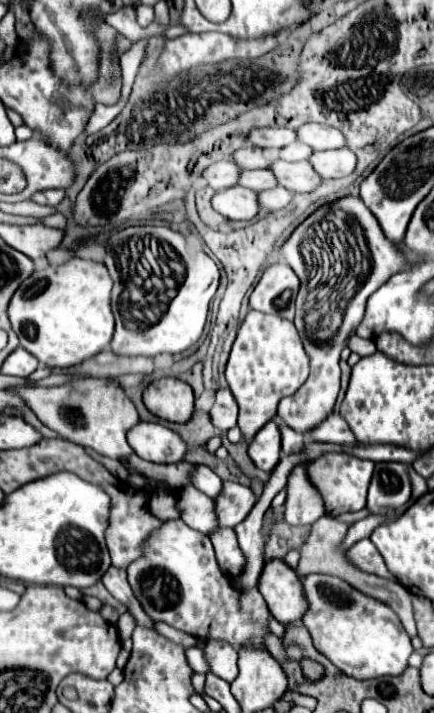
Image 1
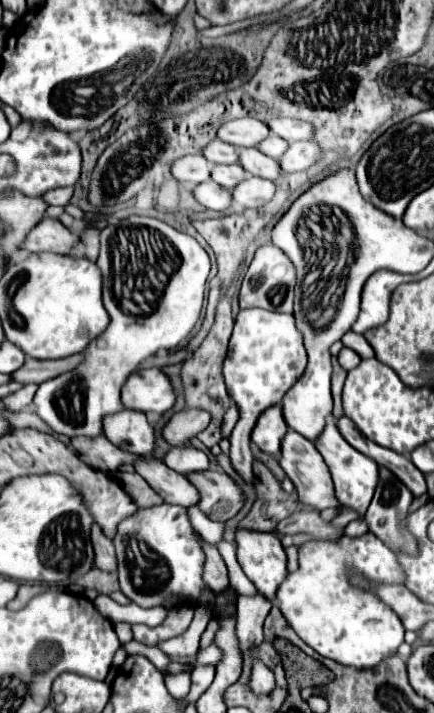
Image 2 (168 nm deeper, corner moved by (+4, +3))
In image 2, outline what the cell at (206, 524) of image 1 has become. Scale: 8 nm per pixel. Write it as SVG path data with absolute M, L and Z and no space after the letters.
M161 459L141 461L141 465L135 465L135 471L161 495L165 503L183 507L199 503L199 493L189 479L177 471L171 471Z

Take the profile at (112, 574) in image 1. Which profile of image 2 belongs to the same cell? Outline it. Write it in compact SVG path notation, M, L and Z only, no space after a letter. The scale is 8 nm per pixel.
M97 523L91 529L91 541L95 549L95 565L103 571L115 571L117 569L117 559L115 559L115 549L109 537L101 533L101 527Z

